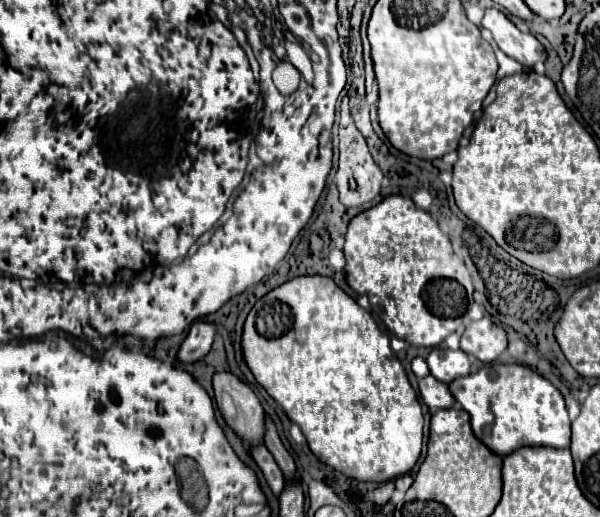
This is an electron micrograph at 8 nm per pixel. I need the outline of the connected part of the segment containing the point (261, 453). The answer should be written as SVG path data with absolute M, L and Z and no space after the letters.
M253 448L251 456L257 462L257 466L261 468L261 472L263 472L263 476L265 476L271 492L279 498L281 492L283 492L283 488L285 488L285 480L281 476L281 470L279 470L277 462L273 460L273 456L269 454L267 448Z

